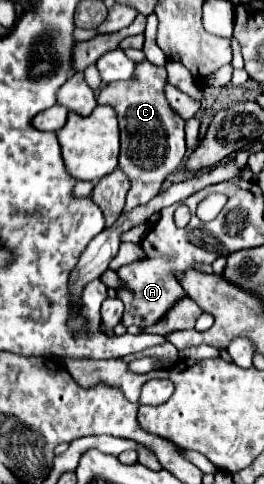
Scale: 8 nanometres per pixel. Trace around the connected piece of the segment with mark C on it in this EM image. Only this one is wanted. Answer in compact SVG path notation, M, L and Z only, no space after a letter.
M147 59L137 63L135 77L131 81L113 81L105 85L99 93L99 105L109 105L115 109L121 131L121 155L119 167L131 179L131 191L127 193L125 213L151 201L165 181L167 175L177 171L185 159L185 121L169 107L163 87L167 83L165 67L157 67Z

